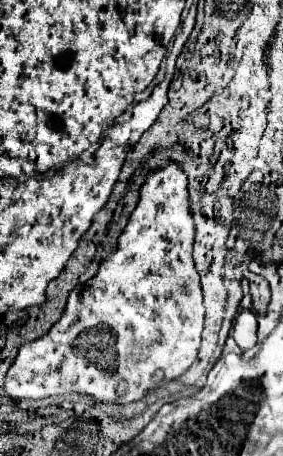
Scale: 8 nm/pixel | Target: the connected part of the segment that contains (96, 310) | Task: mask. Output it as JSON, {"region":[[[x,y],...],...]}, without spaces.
{"region":[[[170,160],[166,166],[148,172],[140,188],[138,206],[118,238],[116,252],[102,260],[94,280],[70,292],[62,318],[46,336],[20,346],[4,378],[8,396],[12,400],[36,400],[66,392],[82,392],[100,402],[126,404],[140,400],[150,388],[180,378],[196,358],[204,328],[200,276],[192,260],[194,234],[188,176],[178,162]]]}

